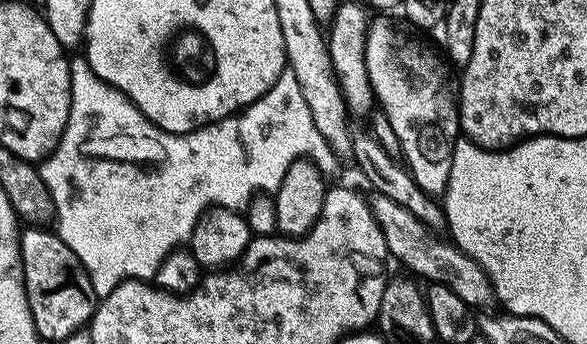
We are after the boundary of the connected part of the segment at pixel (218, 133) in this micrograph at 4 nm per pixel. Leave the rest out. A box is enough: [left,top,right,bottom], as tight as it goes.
[39,58,330,298]

